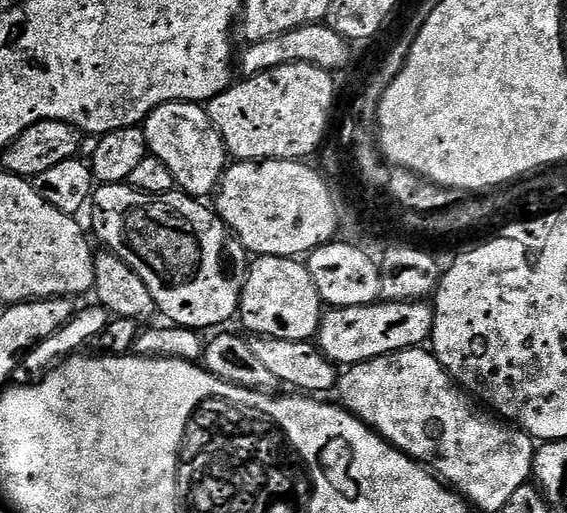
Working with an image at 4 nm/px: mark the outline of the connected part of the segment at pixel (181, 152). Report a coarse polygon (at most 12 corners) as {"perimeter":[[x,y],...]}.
{"perimeter":[[204,106],[146,116],[150,154],[185,194],[218,188],[227,152]]}

